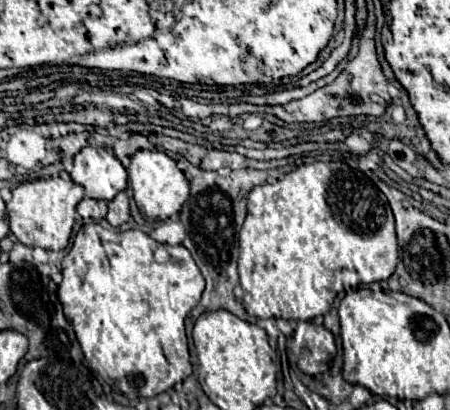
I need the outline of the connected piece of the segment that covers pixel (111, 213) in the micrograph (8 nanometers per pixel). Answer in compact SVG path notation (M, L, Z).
M120 191L110 203L108 203L108 215L106 221L112 227L120 227L130 219L130 203L128 203L128 195L124 191Z

